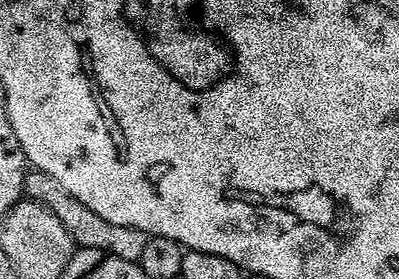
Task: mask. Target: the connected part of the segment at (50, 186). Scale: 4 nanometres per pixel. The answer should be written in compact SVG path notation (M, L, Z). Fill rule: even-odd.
M32 168L25 173L23 197L29 202L42 204L47 210L54 212L54 216L58 216L62 228L66 228L66 232L72 237L77 247L98 248L103 254L113 254L122 256L122 260L139 262L149 235L144 234L138 228L130 228L126 224L110 224L110 220L102 220L98 212L90 212L86 204L74 200L74 196L70 196L70 192L62 188L62 184L46 176L46 172Z

